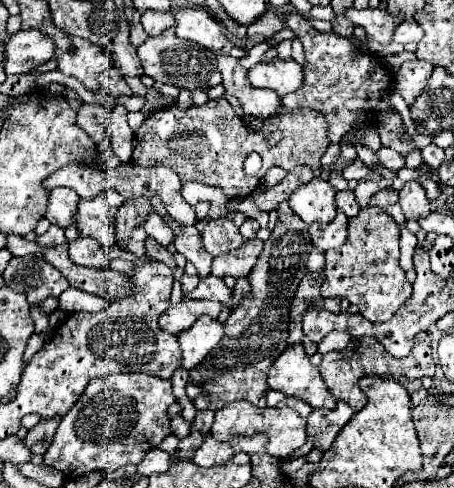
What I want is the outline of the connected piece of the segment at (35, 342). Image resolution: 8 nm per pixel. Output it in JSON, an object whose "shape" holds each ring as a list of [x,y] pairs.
{"shape":[[[35,332],[35,334],[29,338],[29,342],[27,342],[27,348],[25,348],[25,362],[27,362],[29,358],[33,358],[33,354],[35,354],[41,346],[43,346],[43,336],[41,336],[39,332]]]}

